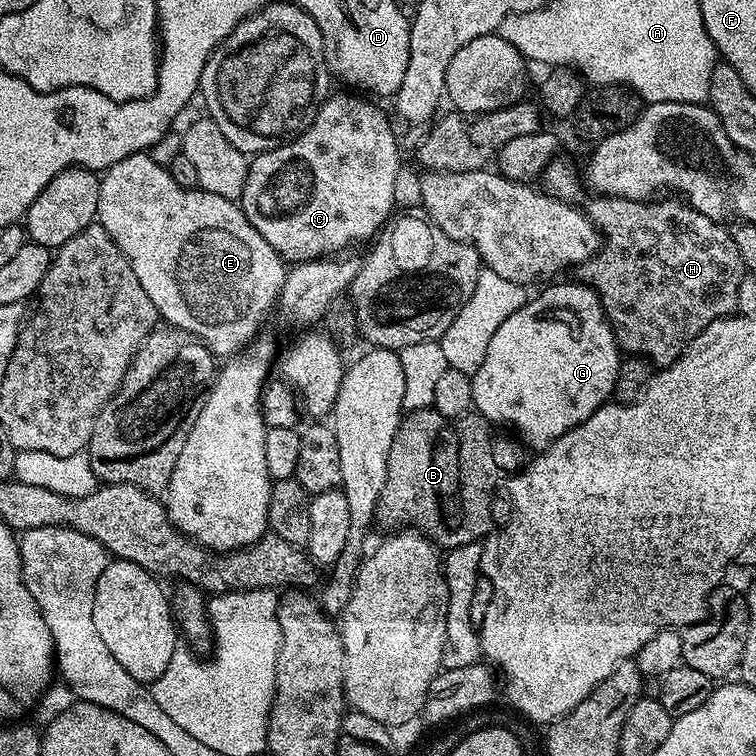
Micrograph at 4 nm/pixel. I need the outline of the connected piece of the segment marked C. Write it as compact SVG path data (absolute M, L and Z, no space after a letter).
M348 90L340 91L344 92L338 93L337 96L336 93L329 95L328 99L324 101L324 104L318 110L314 122L301 136L295 136L287 144L280 144L276 148L271 148L268 152L255 153L251 157L248 166L246 186L240 195L239 206L246 214L250 224L262 234L262 238L266 238L266 242L270 242L270 246L274 246L276 253L285 262L301 262L304 260L335 257L337 254L348 250L343 250L343 248L348 248L351 244L360 244L363 240L368 239L368 241L371 241L389 223L390 217L393 215L392 207L396 204L396 183L400 180L400 144L396 141L396 132L392 129L392 124L388 121L387 114L378 105L371 104L371 102L376 102L365 98L363 95L353 94Z

